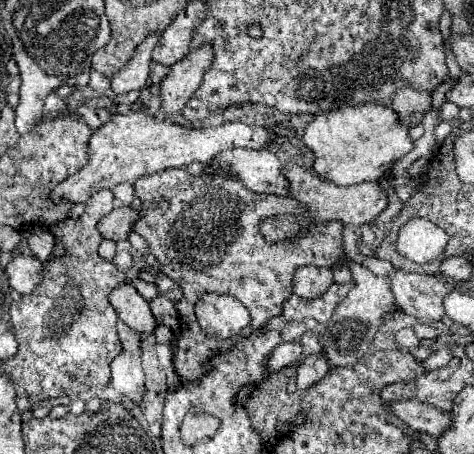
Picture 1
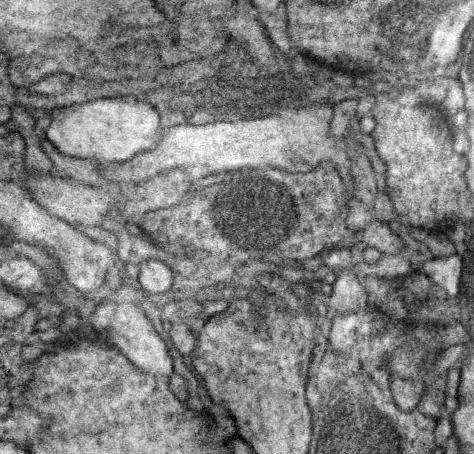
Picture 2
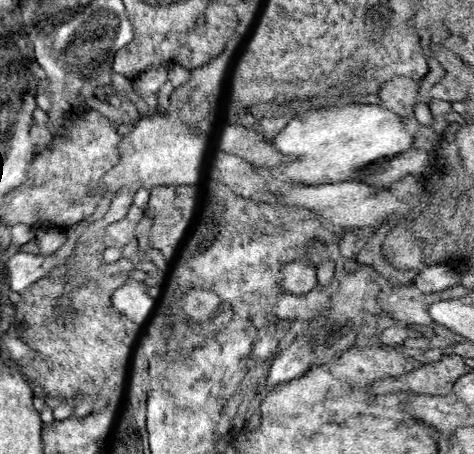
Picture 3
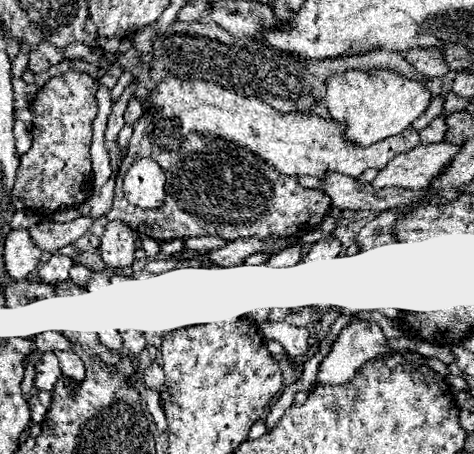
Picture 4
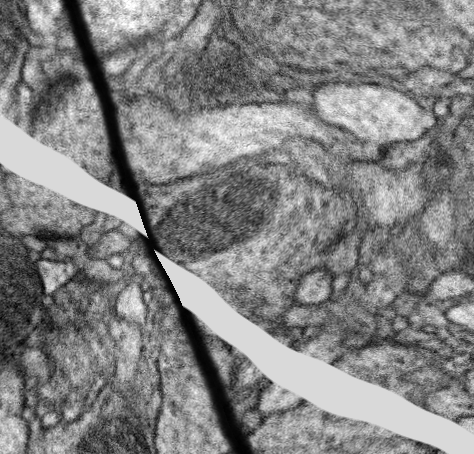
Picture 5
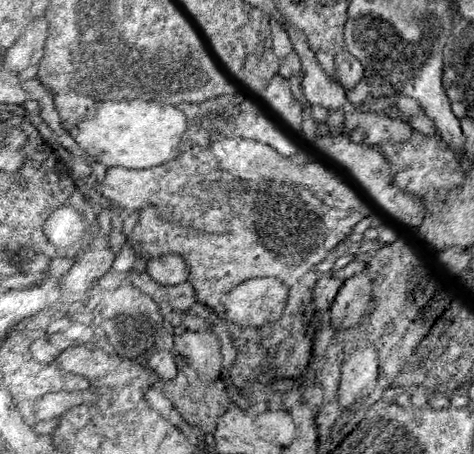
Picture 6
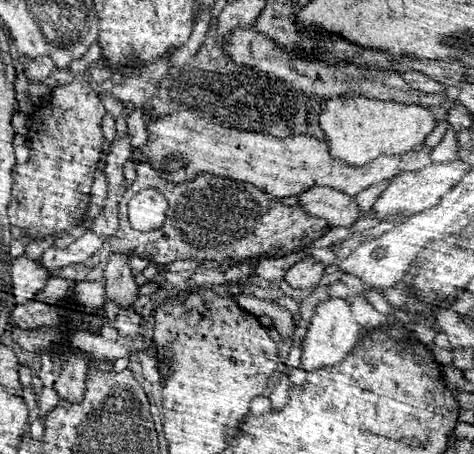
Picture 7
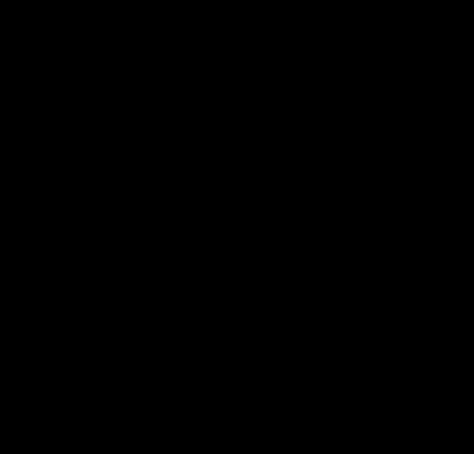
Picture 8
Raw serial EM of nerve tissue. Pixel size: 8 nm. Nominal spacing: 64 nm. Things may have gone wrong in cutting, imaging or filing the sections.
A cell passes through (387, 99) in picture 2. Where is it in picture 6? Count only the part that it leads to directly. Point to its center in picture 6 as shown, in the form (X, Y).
(456, 210)

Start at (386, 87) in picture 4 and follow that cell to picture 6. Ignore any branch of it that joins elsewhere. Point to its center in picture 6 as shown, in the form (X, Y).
(134, 133)

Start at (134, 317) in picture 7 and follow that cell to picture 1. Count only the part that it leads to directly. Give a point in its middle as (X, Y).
(128, 378)

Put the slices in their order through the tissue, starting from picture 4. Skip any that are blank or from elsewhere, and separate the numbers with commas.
4, 7, 2, 5, 3, 1, 6

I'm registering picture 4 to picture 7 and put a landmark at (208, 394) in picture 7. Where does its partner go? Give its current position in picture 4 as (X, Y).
(209, 432)

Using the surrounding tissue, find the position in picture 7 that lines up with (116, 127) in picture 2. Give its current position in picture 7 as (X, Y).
(362, 129)

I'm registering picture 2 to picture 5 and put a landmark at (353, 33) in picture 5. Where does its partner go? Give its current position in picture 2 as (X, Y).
(117, 46)

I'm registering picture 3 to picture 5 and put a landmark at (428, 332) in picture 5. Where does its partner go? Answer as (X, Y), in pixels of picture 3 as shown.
(414, 330)

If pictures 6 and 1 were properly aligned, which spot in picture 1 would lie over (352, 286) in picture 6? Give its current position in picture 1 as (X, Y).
(136, 303)

